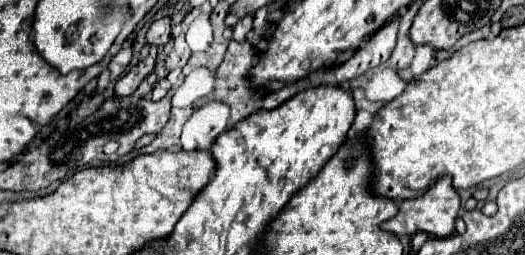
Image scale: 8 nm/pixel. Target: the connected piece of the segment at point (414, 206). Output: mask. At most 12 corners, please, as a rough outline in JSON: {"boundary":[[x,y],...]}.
{"boundary":[[450,177],[400,201],[382,229],[452,235],[460,197]]}

